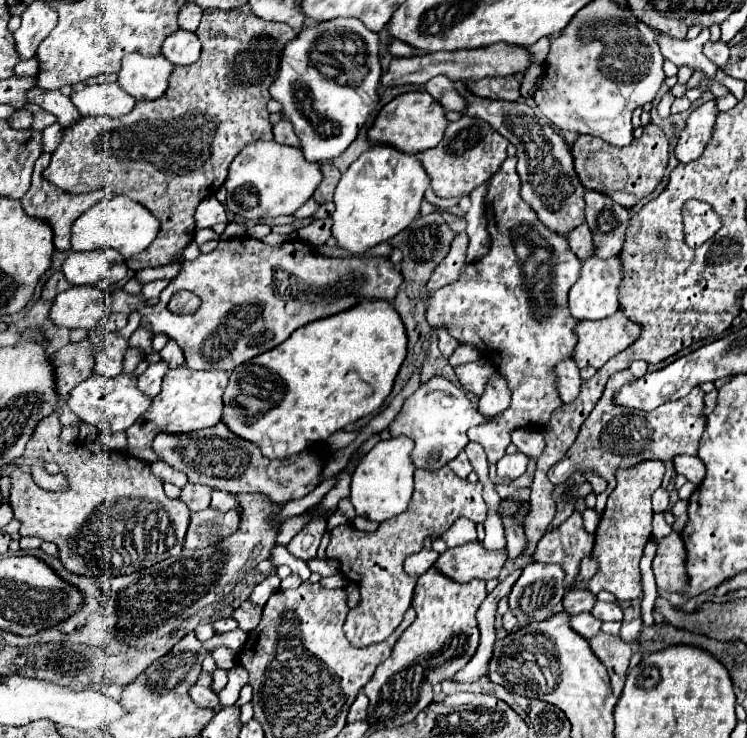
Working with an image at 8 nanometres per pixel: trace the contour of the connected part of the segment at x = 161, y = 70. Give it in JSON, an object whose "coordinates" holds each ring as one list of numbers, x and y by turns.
{"coordinates":[[132,53,122,61,122,69,118,73,118,85,138,101,142,99,152,101,164,95,172,71,174,65,168,59,164,59,164,55,144,57]]}

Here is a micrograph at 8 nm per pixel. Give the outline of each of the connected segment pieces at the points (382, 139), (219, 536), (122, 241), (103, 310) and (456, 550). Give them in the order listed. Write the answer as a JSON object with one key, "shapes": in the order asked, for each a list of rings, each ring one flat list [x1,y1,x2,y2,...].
{"shapes":[[[408,91,392,99,378,113,372,129,368,131,370,143,390,143,404,153,420,153,424,149,432,149,444,137,444,129,448,127,446,109,426,91]],[[212,509,200,511,190,519,184,545,188,549,206,549,208,545,216,545,216,541,222,541,224,537,236,533,238,523,240,523,240,515,236,511,228,511,228,513,218,513]],[[124,195,104,199,90,207,80,219,72,225,72,251,94,251,94,249,116,249,126,259,142,253,158,235,158,219,142,205,132,203]],[[78,285,54,299,50,317,60,327,94,329,98,319,108,315,108,295,98,285]],[[470,541,468,545,446,549,438,557,436,567,450,579,458,583,466,583,474,577,476,579,498,577,506,559,508,559,506,547,500,549,500,553,488,553,488,549,480,545,480,541]]]}

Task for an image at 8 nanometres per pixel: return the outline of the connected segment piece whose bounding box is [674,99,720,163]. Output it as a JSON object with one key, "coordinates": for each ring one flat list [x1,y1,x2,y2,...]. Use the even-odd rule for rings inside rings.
{"coordinates":[[714,99,692,111,684,131,680,133,678,145,674,149,674,155,678,157,680,163,690,163,692,159,698,159,704,153,712,137,712,129,714,129,718,113,720,111]]}

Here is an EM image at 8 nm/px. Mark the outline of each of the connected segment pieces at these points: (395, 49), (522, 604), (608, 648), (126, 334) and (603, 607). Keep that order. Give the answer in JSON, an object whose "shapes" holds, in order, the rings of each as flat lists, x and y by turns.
{"shapes":[[[392,41,392,45,390,45,390,53,394,55,394,57,410,57,410,55,416,55,418,51,416,49,412,49,412,47,408,47,408,45,404,45,402,41]],[[530,563,514,583,508,603,518,625,540,623,552,615,552,607,564,595,564,569,560,565]],[[600,631,598,635,594,635,590,639,590,647,596,653,596,657,608,667,612,689,618,697,622,693,628,663,630,663,630,657,632,657,630,645,626,645,620,637,614,637,614,635,608,635,608,633]],[[133,311,129,318,127,325,121,329,120,333,117,331,117,335,129,339,132,333,138,328,140,325,141,314,138,311]],[[596,603,592,609,592,615,600,621,622,621,622,607,618,603]]]}

